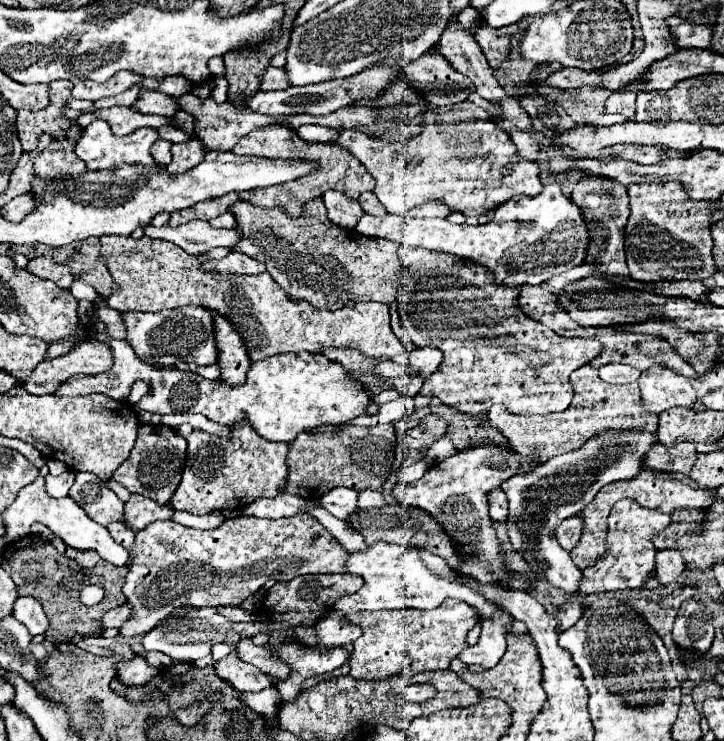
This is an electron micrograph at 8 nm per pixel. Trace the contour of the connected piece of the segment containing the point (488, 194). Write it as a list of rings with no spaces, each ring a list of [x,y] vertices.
[[[475,120],[475,122],[459,122],[459,124],[425,124],[421,138],[399,146],[391,154],[383,154],[385,150],[379,152],[379,142],[357,130],[341,132],[337,144],[347,152],[351,152],[357,160],[361,160],[361,164],[377,180],[375,196],[387,208],[389,214],[397,214],[397,216],[407,214],[409,210],[425,204],[427,200],[441,200],[443,204],[447,204],[449,210],[461,212],[465,216],[481,216],[489,210],[495,210],[497,206],[501,206],[503,202],[511,200],[517,194],[537,196],[543,190],[539,182],[539,166],[531,160],[521,158],[509,134],[491,120]]]

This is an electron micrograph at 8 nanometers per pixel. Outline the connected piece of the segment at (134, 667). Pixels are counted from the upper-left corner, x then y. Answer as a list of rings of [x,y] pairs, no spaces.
[[[135,654],[133,660],[121,660],[115,668],[115,676],[123,682],[123,684],[131,684],[131,686],[145,686],[149,684],[157,674],[161,674],[159,668],[153,668],[151,664],[147,664],[145,656]]]

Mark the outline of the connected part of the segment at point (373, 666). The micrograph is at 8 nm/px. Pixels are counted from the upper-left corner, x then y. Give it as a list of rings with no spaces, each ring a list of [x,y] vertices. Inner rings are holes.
[[[445,600],[435,610],[377,610],[347,614],[345,620],[363,630],[353,642],[349,676],[359,680],[383,680],[393,674],[415,676],[429,670],[447,670],[451,660],[467,646],[467,632],[478,620],[475,608],[461,600]]]

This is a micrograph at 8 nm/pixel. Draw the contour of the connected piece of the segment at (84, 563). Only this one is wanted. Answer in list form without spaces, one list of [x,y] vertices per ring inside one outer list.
[[[53,538],[53,540],[51,540],[51,544],[53,544],[53,546],[55,546],[63,556],[73,558],[81,568],[95,568],[95,566],[97,566],[97,562],[101,560],[95,552],[77,552],[77,550],[73,550],[73,548],[65,546],[61,538]]]

